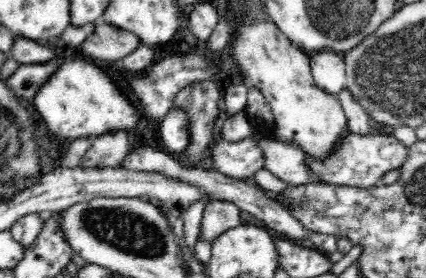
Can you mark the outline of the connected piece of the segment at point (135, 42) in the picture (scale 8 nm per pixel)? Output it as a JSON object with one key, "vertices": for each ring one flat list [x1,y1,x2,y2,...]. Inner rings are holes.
{"vertices":[[99,21,90,30,80,49,99,64,120,60,141,44,133,32,108,23]]}

